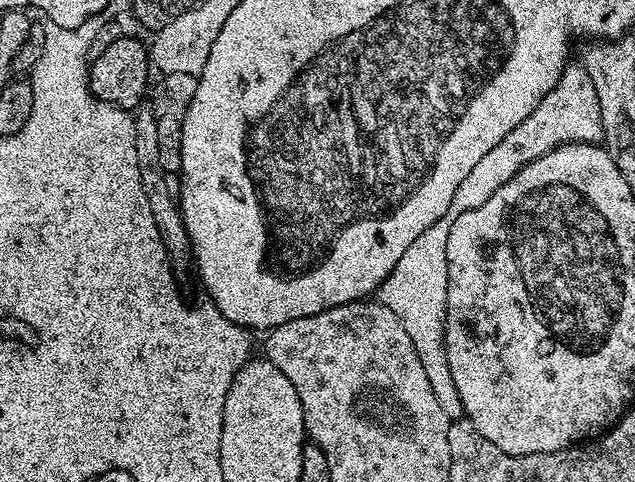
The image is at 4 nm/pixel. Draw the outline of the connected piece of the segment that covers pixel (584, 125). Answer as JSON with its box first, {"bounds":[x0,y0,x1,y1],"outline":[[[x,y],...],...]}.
{"bounds":[380,64,602,421],"outline":[[[566,64],[559,79],[551,87],[551,91],[547,91],[547,95],[543,95],[543,99],[539,99],[539,107],[535,107],[535,111],[531,111],[531,115],[527,115],[527,119],[523,119],[523,123],[519,123],[519,127],[514,127],[504,139],[499,139],[499,143],[495,143],[495,147],[491,147],[491,151],[487,151],[487,155],[483,155],[483,159],[479,159],[479,163],[475,163],[475,167],[471,167],[471,172],[463,178],[463,183],[459,183],[459,191],[455,191],[455,199],[451,199],[451,207],[447,207],[443,219],[431,223],[431,227],[427,227],[427,231],[423,231],[423,235],[419,235],[419,239],[415,239],[415,243],[411,243],[411,247],[407,247],[407,252],[399,258],[399,263],[395,263],[391,275],[387,275],[385,282],[380,285],[381,305],[387,307],[387,311],[395,311],[395,319],[399,319],[399,323],[403,323],[403,331],[407,331],[411,343],[415,343],[419,363],[423,363],[423,375],[427,375],[427,383],[431,387],[431,391],[435,391],[435,399],[439,399],[439,407],[443,407],[443,415],[447,415],[450,421],[460,421],[465,417],[463,399],[459,399],[455,379],[451,379],[451,367],[447,367],[447,351],[445,350],[447,234],[451,231],[451,223],[455,223],[455,219],[459,219],[459,215],[463,215],[463,211],[475,211],[475,207],[483,207],[483,203],[487,203],[487,199],[491,199],[491,195],[495,195],[495,191],[499,191],[499,187],[503,187],[503,183],[507,183],[507,179],[511,179],[519,171],[523,171],[523,167],[527,167],[527,163],[547,155],[547,151],[567,143],[583,143],[584,141],[597,143],[602,140],[602,137],[599,95],[595,95],[595,83],[591,83],[591,75],[587,75],[584,65]]]}

